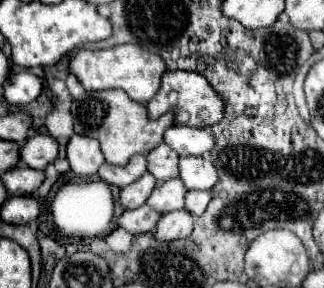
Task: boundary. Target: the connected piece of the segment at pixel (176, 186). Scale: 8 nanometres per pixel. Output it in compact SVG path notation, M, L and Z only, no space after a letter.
M180 177L168 179L154 189L154 193L148 199L148 205L154 207L158 213L170 213L176 209L184 209L184 193L186 189Z

